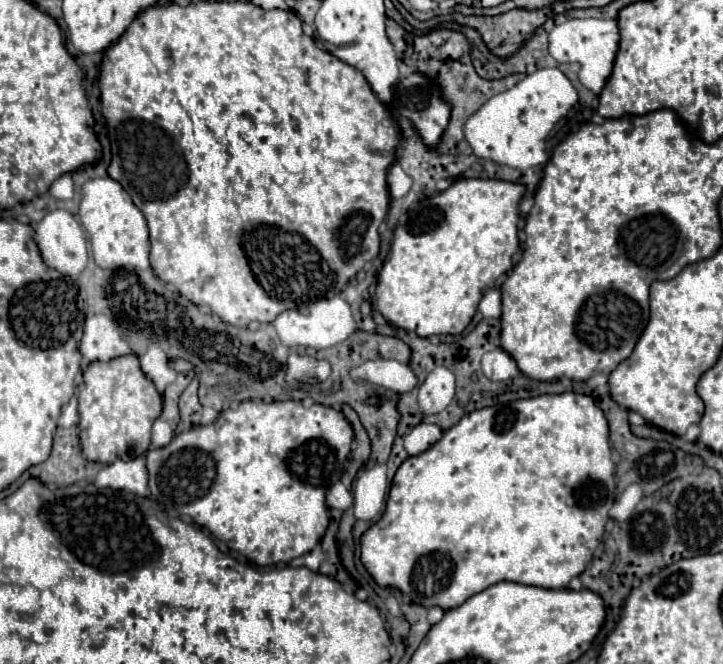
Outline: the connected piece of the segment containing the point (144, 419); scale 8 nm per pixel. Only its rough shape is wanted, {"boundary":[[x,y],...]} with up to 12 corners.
{"boundary":[[128,354],[84,370],[84,456],[100,464],[148,452],[162,412]]}

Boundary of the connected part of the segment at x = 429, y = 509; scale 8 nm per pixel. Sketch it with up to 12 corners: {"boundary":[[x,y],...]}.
{"boundary":[[490,406],[398,468],[360,538],[452,610],[566,588],[616,498],[608,422]]}

